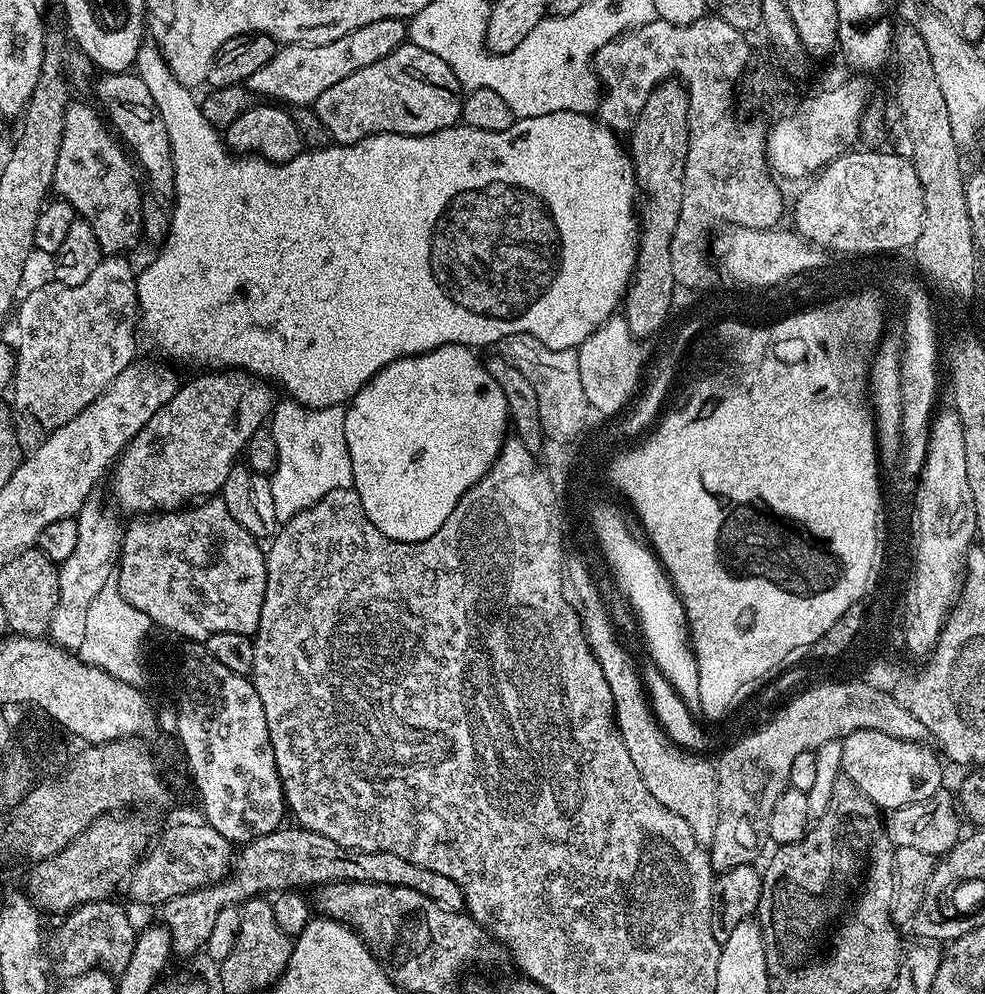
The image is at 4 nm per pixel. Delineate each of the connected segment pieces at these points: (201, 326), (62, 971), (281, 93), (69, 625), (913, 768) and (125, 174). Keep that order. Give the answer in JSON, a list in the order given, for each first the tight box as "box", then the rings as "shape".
[{"box":[134,42,632,408],"shape":[[[145,42],[140,45],[136,55],[134,72],[135,75],[142,78],[142,82],[146,82],[146,90],[150,90],[150,98],[154,98],[154,106],[162,118],[162,126],[166,126],[166,138],[170,138],[170,154],[174,166],[171,195],[176,196],[176,205],[170,208],[168,234],[159,245],[159,248],[161,247],[160,253],[144,269],[142,267],[139,269],[136,278],[138,324],[143,335],[145,332],[169,356],[169,358],[167,357],[169,361],[177,360],[177,362],[172,361],[177,365],[189,364],[190,367],[196,368],[192,370],[243,370],[271,382],[277,389],[284,388],[283,395],[285,397],[295,400],[297,404],[302,404],[305,408],[335,408],[347,405],[348,401],[358,394],[358,390],[362,390],[362,386],[366,386],[366,382],[370,382],[382,369],[390,366],[390,362],[400,360],[403,356],[420,356],[423,352],[429,352],[447,344],[466,344],[473,350],[481,350],[480,348],[486,347],[487,344],[499,345],[503,336],[510,334],[530,334],[534,338],[538,338],[542,342],[542,346],[550,346],[550,350],[566,350],[567,348],[575,350],[579,348],[581,342],[590,338],[590,334],[594,334],[594,330],[603,326],[621,307],[624,293],[628,291],[628,281],[632,279],[632,272],[628,268],[628,256],[624,256],[624,260],[612,260],[612,264],[604,264],[604,260],[600,260],[600,264],[592,264],[592,252],[580,252],[580,256],[576,256],[576,252],[560,252],[560,256],[552,256],[552,252],[528,252],[528,244],[548,244],[548,248],[556,248],[556,244],[564,244],[564,232],[532,232],[532,224],[528,224],[528,220],[532,220],[532,200],[528,200],[528,212],[524,212],[524,208],[512,208],[512,200],[500,200],[500,176],[488,176],[488,180],[484,180],[484,176],[472,176],[472,172],[468,172],[468,168],[496,168],[496,160],[500,160],[500,156],[496,156],[496,148],[492,148],[492,144],[496,144],[496,132],[493,136],[488,136],[488,140],[484,140],[484,130],[474,130],[467,126],[438,130],[434,134],[426,134],[425,136],[403,136],[387,132],[377,136],[367,136],[359,144],[341,144],[304,150],[293,160],[287,160],[284,164],[275,164],[274,161],[263,160],[262,157],[255,154],[237,154],[226,147],[223,135],[218,131],[217,125],[209,122],[205,109],[197,101],[197,105],[192,101],[193,93],[180,84],[174,78],[174,74],[170,74],[170,66],[166,66],[164,56],[160,53],[159,43]]]},{"box":[46,899,137,978],"shape":[[[111,899],[96,900],[92,904],[81,904],[80,907],[72,909],[63,917],[64,920],[56,928],[56,933],[51,933],[46,948],[50,953],[50,960],[56,963],[56,972],[60,978],[81,976],[90,971],[91,968],[99,968],[104,972],[118,974],[126,970],[126,962],[130,962],[130,954],[134,950],[136,941],[137,925],[132,925],[128,912],[120,904],[112,904]]]},{"box":[247,18,408,106],"shape":[[[382,18],[382,22],[366,22],[366,26],[358,26],[358,30],[350,30],[329,44],[285,44],[276,51],[274,58],[270,58],[270,62],[266,62],[266,66],[262,66],[262,70],[250,74],[247,91],[257,92],[264,96],[260,98],[271,98],[288,106],[315,105],[317,98],[326,94],[330,86],[342,82],[342,78],[350,78],[354,70],[362,70],[362,66],[370,66],[378,62],[378,58],[386,58],[398,50],[398,46],[406,43],[407,35],[408,25],[404,20]]]},{"box":[47,498,122,650],"shape":[[[89,498],[75,517],[78,526],[78,542],[66,562],[58,565],[58,604],[50,618],[47,635],[53,645],[64,650],[79,649],[82,638],[86,638],[86,610],[90,602],[98,598],[98,590],[110,583],[120,559],[120,541],[122,539],[121,517],[107,516],[96,498]]]},{"box":[842,730,944,810],"shape":[[[858,730],[843,737],[843,742],[842,772],[877,808],[895,810],[922,802],[941,791],[943,784],[940,783],[944,780],[944,772],[940,769],[942,760],[931,747],[890,738],[887,734],[878,734],[878,730]]]},{"box":[52,102,145,256],"shape":[[[72,102],[68,105],[52,187],[59,199],[70,202],[70,206],[76,208],[77,217],[92,225],[104,256],[128,254],[136,243],[141,243],[144,230],[142,206],[145,197],[140,196],[141,181],[133,161],[126,155],[101,113],[89,104]]]}]

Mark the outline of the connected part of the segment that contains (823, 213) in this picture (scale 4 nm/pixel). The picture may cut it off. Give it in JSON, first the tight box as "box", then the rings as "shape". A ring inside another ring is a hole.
{"box":[792,150,924,254],"shape":[[[885,150],[885,152],[856,151],[843,152],[803,185],[805,186],[804,193],[797,198],[796,209],[792,212],[792,220],[796,223],[795,231],[813,245],[824,239],[824,244],[830,243],[836,254],[845,254],[844,252],[886,254],[913,247],[921,232],[924,203],[922,202],[921,182],[918,181],[918,174],[914,170],[911,159],[891,150]]]}

